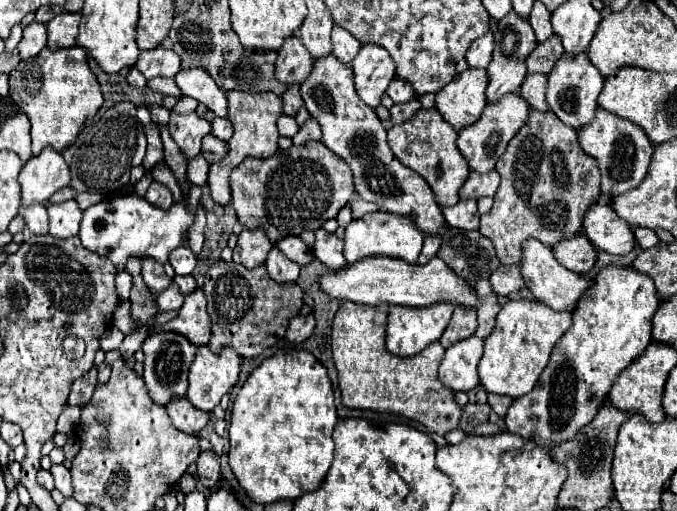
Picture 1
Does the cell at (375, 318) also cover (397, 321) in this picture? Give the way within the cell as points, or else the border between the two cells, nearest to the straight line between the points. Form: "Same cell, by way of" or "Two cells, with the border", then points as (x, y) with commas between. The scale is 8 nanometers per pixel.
Two cells, with the border (390, 305), (389, 316), (386, 322), (386, 348), (391, 353), (399, 357), (412, 357), (426, 349), (427, 345), (439, 340)

